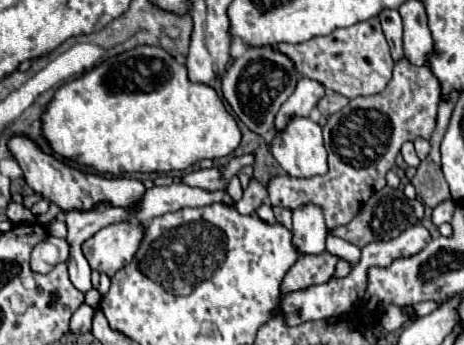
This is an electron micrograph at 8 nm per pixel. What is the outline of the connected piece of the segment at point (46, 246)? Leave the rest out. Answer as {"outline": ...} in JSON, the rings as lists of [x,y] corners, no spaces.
{"outline":[[[46,237],[32,251],[32,269],[38,273],[48,273],[56,263],[64,263],[70,257],[70,245],[66,239]]]}

